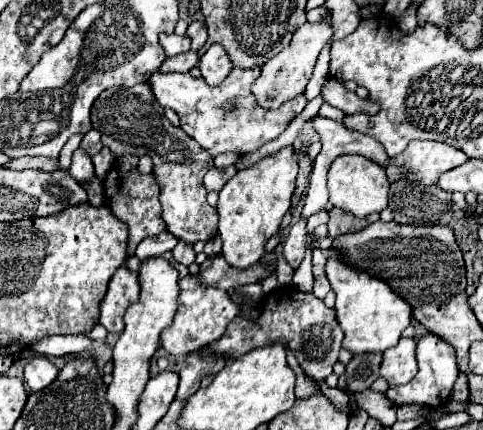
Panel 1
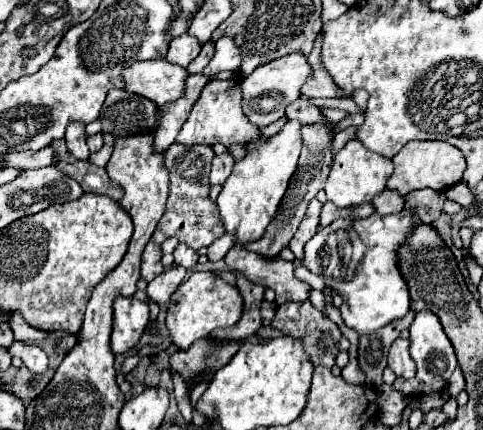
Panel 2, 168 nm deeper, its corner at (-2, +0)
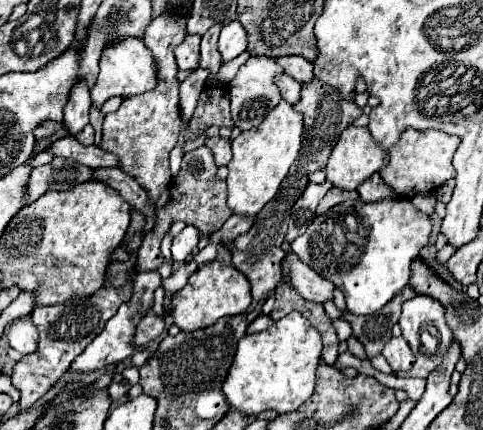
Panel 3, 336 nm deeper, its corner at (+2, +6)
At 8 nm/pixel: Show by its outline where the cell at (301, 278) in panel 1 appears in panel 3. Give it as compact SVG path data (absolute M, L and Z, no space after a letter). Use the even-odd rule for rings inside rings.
M343 319L333 321L337 337L339 341L347 340L352 335L352 327L349 322Z

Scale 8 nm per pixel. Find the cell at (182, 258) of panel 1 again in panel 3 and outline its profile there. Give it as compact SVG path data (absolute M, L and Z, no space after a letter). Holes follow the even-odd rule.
M186 225L172 241L172 261L180 265L200 241L200 231L194 225Z

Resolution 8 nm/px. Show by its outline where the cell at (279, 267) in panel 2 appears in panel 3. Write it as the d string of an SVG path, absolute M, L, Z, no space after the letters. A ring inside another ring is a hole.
M288 253L288 257L284 259L284 277L288 277L296 291L310 301L324 303L334 299L336 285L320 277L312 267L304 265L300 259L296 259L294 253Z

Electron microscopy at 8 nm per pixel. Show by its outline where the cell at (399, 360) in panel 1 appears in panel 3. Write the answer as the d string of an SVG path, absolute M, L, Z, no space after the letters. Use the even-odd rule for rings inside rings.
M392 337L386 347L382 349L382 355L386 357L388 365L392 367L394 373L406 373L414 365L414 355L410 345L406 343L404 337Z

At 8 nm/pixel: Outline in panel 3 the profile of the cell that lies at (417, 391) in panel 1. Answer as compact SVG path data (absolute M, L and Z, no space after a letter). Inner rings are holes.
M416 295L414 299L408 299L402 303L402 315L400 315L400 327L402 327L402 337L408 341L408 345L414 351L416 363L408 373L400 373L400 377L428 377L432 369L442 361L446 353L446 345L452 341L452 331L444 319L444 305L436 301L434 297L428 295Z

